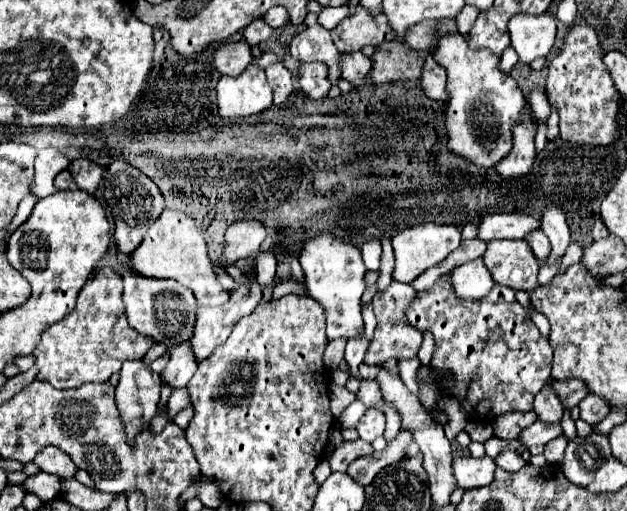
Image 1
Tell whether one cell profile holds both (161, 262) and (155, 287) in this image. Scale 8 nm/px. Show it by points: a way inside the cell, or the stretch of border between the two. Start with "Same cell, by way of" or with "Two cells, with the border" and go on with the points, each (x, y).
Two cells, with the border (130, 255), (131, 264), (138, 273), (142, 273), (146, 277), (172, 278), (176, 280), (176, 283), (183, 284), (185, 288), (193, 292), (198, 307)

